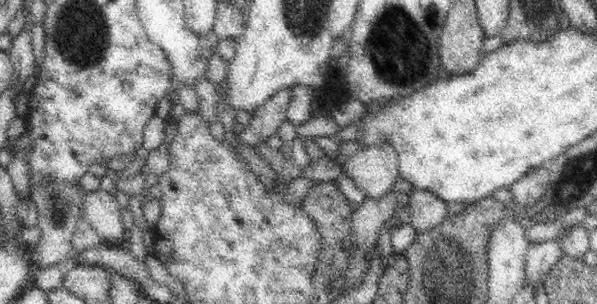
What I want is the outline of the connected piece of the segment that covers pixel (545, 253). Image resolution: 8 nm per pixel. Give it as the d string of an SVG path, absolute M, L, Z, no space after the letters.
M571 226L558 230L557 234L540 244L528 246L526 265L527 284L537 285L550 271L563 259L566 258L566 251L562 241L566 240L571 232Z

